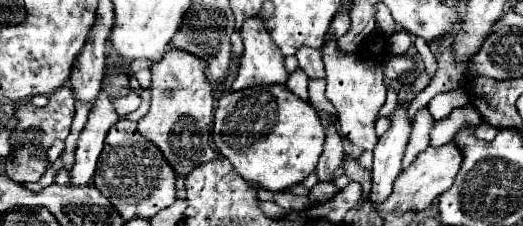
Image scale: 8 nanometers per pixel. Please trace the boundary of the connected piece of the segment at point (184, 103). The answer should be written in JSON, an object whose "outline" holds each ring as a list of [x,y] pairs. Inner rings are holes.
{"outline":[[[172,47],[166,57],[152,67],[152,105],[144,119],[138,121],[138,131],[158,145],[164,157],[174,165],[178,175],[188,175],[198,165],[222,159],[212,143],[212,117],[214,117],[214,97],[210,81],[206,79],[206,61]]]}

